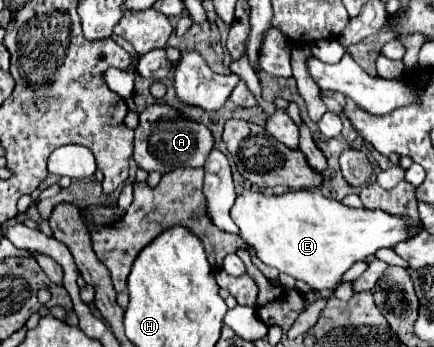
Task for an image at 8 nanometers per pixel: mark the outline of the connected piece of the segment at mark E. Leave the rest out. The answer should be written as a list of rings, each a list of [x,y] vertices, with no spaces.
[[[290,190],[282,196],[264,196],[262,192],[240,192],[232,210],[232,220],[240,228],[240,236],[254,246],[258,258],[278,268],[280,272],[290,274],[296,280],[306,282],[312,290],[336,290],[342,282],[344,272],[358,260],[366,260],[370,254],[376,254],[382,246],[394,246],[410,238],[410,218],[408,216],[390,216],[382,210],[354,210],[344,206],[338,200],[326,198],[318,190]]]

